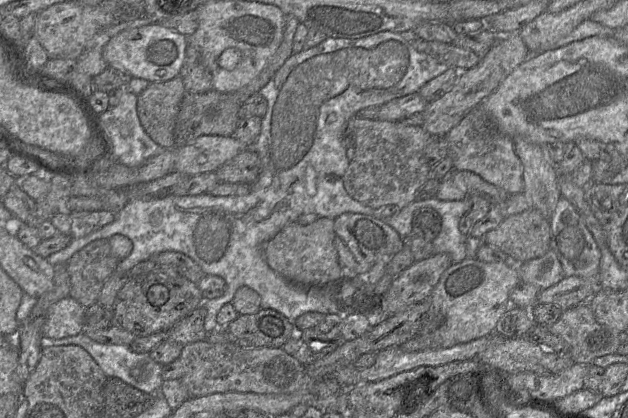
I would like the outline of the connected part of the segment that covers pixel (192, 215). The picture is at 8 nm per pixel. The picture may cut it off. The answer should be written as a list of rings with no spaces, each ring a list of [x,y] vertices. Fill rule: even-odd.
[[[382,31],[357,39],[327,37],[317,46],[303,49],[284,62],[270,81],[260,90],[267,100],[268,109],[261,118],[260,134],[251,147],[261,161],[261,172],[250,190],[243,195],[214,196],[204,193],[195,196],[178,196],[174,194],[162,198],[133,197],[117,214],[115,220],[82,238],[72,238],[64,249],[51,254],[47,261],[53,266],[64,265],[73,254],[98,239],[109,239],[121,234],[128,237],[133,244],[131,253],[121,259],[116,271],[128,273],[137,263],[154,257],[164,251],[183,253],[196,262],[205,274],[217,275],[226,282],[226,290],[221,297],[204,300],[206,309],[204,328],[207,334],[218,327],[217,314],[227,303],[231,303],[236,291],[243,287],[255,290],[261,296],[261,308],[273,309],[293,324],[296,319],[307,312],[327,314],[349,313],[368,315],[368,300],[371,289],[363,282],[351,282],[347,279],[339,286],[332,284],[323,286],[299,285],[284,278],[274,271],[263,255],[263,244],[272,239],[281,229],[291,222],[296,222],[301,215],[316,214],[319,217],[334,219],[343,213],[360,213],[372,215],[385,221],[399,235],[408,239],[412,236],[412,218],[414,212],[422,207],[429,207],[439,213],[442,219],[441,231],[432,241],[433,254],[446,253],[453,263],[459,263],[466,257],[467,236],[459,230],[459,222],[467,208],[467,197],[459,201],[439,200],[435,196],[440,188],[441,180],[430,177],[418,190],[416,199],[391,217],[382,216],[382,208],[372,209],[352,198],[344,187],[343,177],[349,166],[343,145],[343,133],[348,122],[361,109],[380,107],[381,105],[409,94],[418,92],[423,85],[440,75],[446,68],[436,59],[418,51],[410,42],[409,35],[392,31]]]

